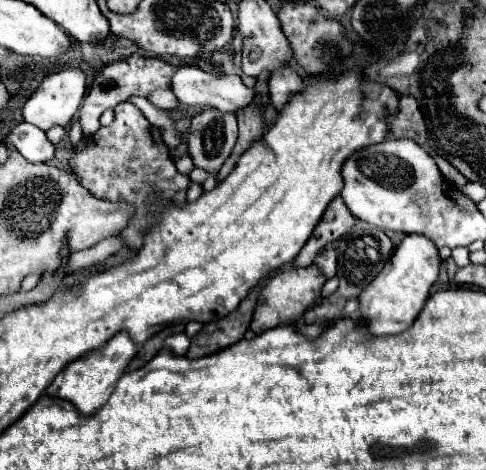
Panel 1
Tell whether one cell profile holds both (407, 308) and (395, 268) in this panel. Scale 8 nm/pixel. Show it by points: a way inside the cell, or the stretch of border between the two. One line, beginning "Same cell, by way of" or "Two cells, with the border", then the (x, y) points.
Same cell, by way of (402, 294)

